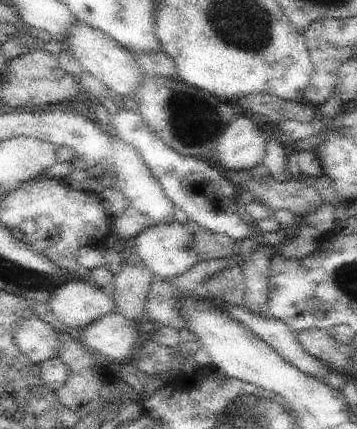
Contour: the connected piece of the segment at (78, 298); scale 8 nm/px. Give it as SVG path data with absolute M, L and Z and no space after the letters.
M71 277L60 282L49 295L47 309L64 329L84 329L85 326L117 311L114 298L91 280Z

